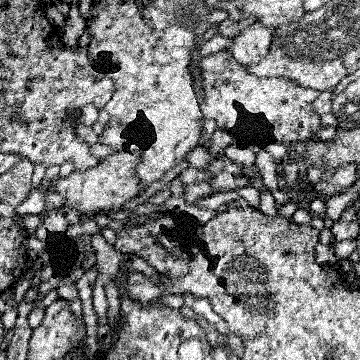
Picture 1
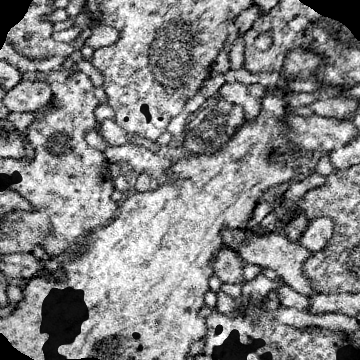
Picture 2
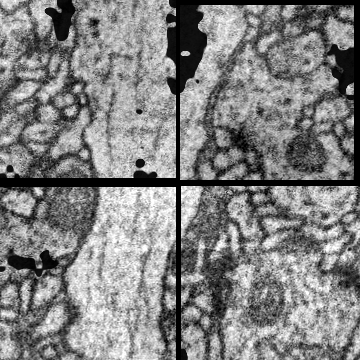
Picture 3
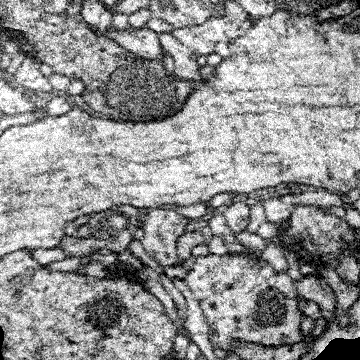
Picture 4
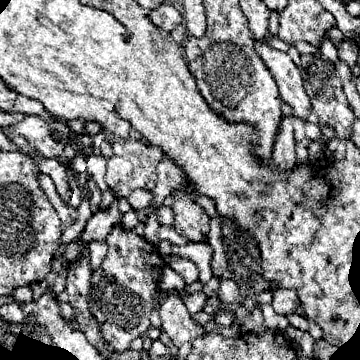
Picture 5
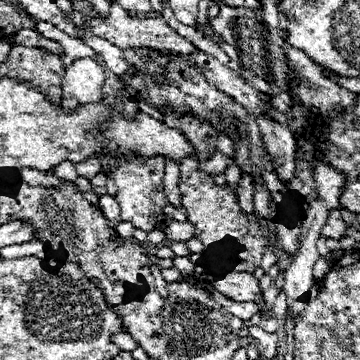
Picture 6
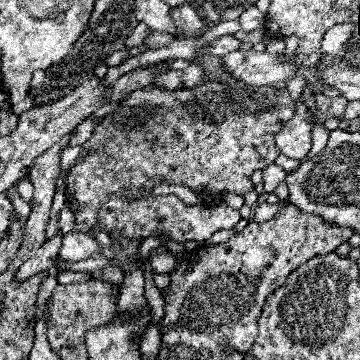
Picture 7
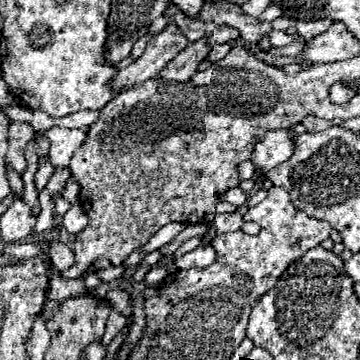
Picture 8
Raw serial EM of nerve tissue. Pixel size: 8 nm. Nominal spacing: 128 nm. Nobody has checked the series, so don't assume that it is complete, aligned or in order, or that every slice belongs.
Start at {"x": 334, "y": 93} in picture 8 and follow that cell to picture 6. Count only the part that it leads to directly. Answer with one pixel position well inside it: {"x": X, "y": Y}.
{"x": 270, "y": 342}

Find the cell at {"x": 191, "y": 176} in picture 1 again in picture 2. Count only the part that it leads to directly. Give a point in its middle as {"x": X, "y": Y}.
{"x": 142, "y": 158}

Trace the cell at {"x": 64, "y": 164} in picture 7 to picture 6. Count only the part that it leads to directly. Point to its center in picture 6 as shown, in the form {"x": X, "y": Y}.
{"x": 233, "y": 174}

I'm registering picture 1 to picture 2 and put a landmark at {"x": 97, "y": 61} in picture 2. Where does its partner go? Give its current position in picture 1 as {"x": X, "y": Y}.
{"x": 310, "y": 226}

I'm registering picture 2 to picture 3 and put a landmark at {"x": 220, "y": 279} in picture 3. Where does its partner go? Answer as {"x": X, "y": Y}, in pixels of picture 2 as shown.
{"x": 199, "y": 81}

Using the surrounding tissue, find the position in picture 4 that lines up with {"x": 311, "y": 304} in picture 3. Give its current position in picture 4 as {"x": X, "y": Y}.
{"x": 132, "y": 349}

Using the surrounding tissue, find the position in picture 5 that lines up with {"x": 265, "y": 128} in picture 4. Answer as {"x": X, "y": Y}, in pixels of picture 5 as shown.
{"x": 272, "y": 192}

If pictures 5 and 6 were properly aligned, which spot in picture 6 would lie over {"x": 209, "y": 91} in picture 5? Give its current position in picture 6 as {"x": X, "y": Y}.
{"x": 155, "y": 102}

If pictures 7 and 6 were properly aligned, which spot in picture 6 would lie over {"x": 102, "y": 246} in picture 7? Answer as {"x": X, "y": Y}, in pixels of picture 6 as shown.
{"x": 99, "y": 100}

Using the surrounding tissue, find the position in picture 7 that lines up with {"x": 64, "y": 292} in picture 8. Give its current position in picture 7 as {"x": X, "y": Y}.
{"x": 74, "y": 275}

